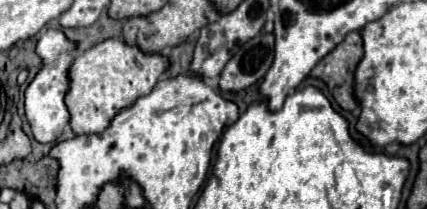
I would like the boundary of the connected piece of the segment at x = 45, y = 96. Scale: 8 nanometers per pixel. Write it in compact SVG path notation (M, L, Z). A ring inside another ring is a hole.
M48 28L36 44L36 54L42 58L42 68L38 70L38 74L34 76L34 80L28 84L28 88L24 92L24 110L26 110L26 118L30 122L32 134L40 144L56 142L70 122L70 114L64 104L64 96L70 90L68 70L76 58L78 46L80 44L70 40L62 30L52 30L52 28Z

